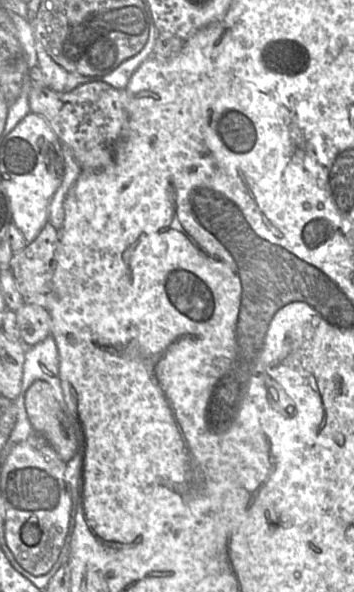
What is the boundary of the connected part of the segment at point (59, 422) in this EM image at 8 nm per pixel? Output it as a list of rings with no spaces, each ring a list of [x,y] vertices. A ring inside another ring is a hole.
[[[43,380],[33,382],[26,392],[25,408],[34,432],[43,436],[65,463],[69,462],[78,452],[75,428],[72,416],[66,416],[63,412],[52,387]]]

